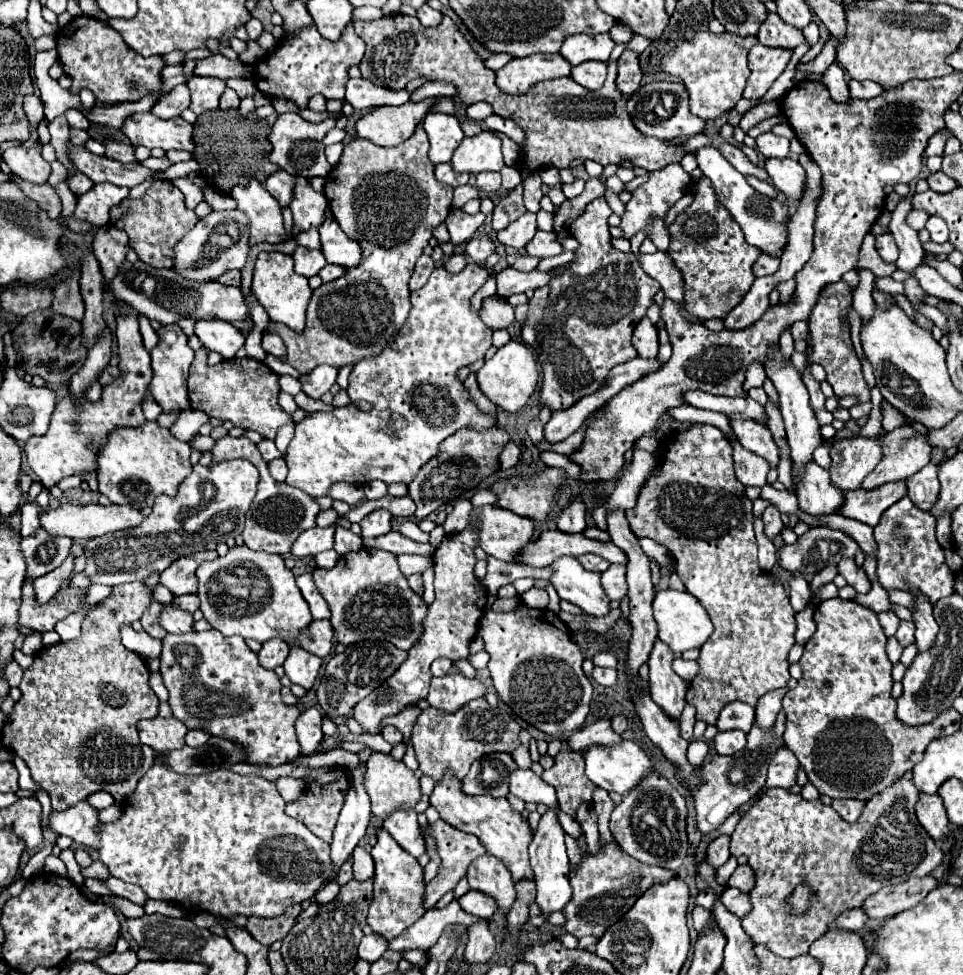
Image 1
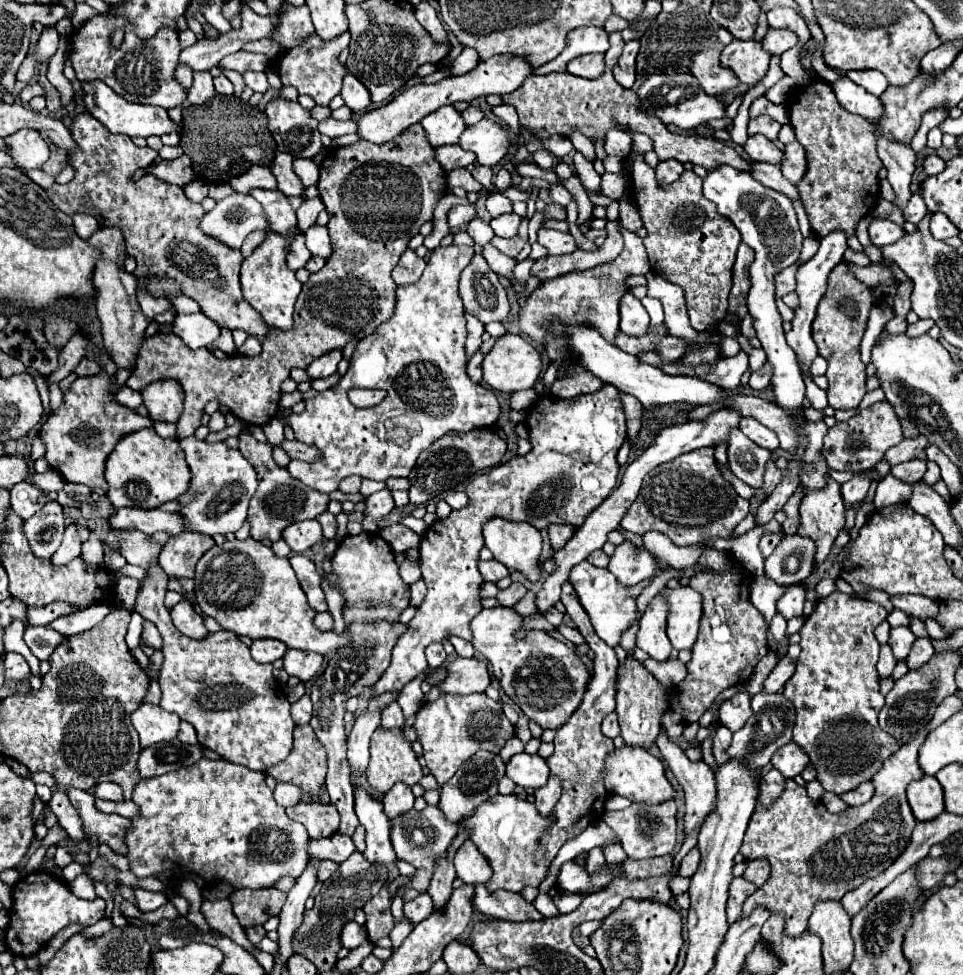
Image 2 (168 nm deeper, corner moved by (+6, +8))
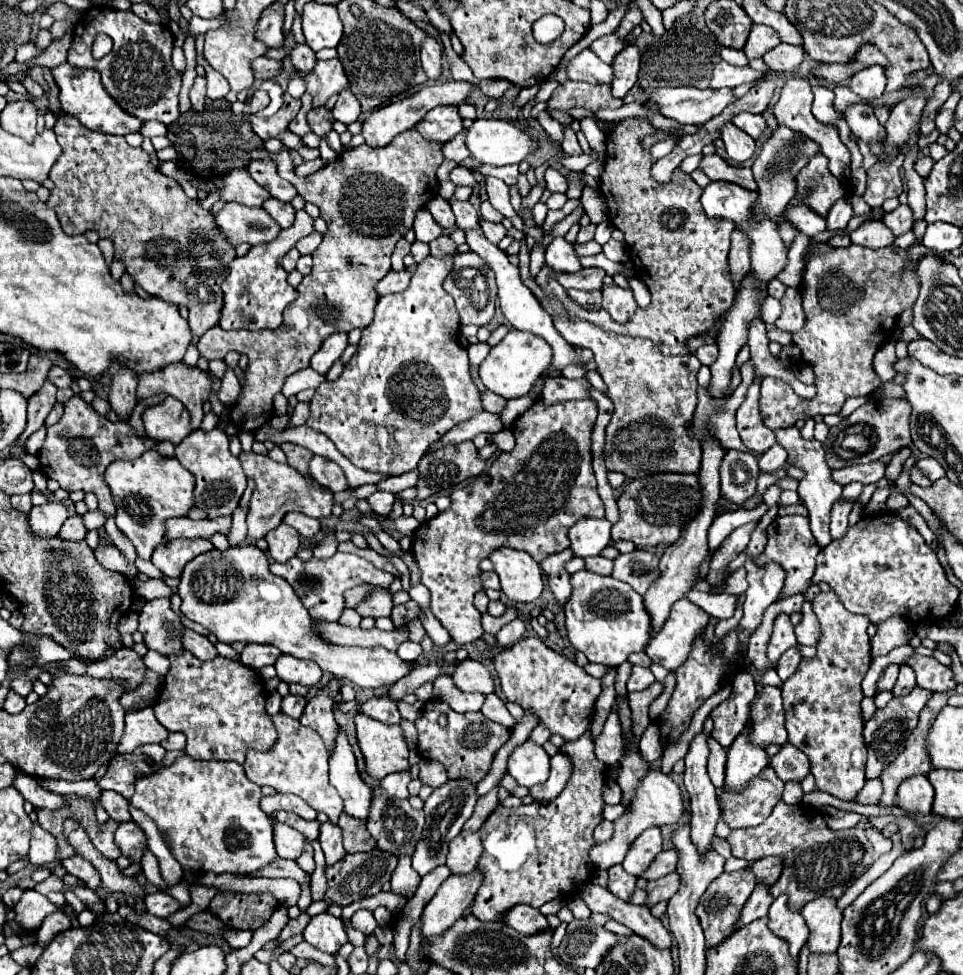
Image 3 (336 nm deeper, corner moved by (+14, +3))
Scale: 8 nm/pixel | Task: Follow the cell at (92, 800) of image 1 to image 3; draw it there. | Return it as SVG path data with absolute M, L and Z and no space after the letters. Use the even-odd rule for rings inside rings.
M102 791L102 807L118 823L126 823L132 819L128 811L128 801L116 791Z

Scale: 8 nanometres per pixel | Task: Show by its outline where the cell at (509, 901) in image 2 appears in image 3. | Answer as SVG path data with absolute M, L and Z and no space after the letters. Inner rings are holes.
M530 905L512 907L506 913L504 921L506 921L506 925L510 925L516 931L520 931L522 935L534 935L538 931L546 931L546 927L548 927L546 917L538 909L530 907Z

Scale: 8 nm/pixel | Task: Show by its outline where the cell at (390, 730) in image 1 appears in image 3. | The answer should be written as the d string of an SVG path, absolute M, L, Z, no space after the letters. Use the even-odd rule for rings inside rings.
M374 695L366 703L362 703L358 709L364 715L370 715L370 717L382 721L382 723L388 723L388 725L394 725L394 723L402 721L402 717L398 713L398 707L396 707L396 701L390 701L386 695Z

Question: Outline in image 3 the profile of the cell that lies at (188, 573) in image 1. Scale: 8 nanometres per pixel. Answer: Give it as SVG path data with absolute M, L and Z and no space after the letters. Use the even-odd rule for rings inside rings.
M174 539L162 543L152 553L152 563L168 577L178 577L188 561L214 549L208 539Z

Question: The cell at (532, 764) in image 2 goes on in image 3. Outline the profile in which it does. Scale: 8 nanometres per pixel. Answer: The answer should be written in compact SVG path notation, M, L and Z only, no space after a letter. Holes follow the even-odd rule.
M526 739L518 745L508 759L508 773L524 787L534 787L544 783L550 773L550 755L536 745L532 739Z

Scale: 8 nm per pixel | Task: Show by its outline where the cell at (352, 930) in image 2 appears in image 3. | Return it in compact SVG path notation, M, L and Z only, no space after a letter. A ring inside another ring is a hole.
M320 913L314 915L312 921L308 923L308 927L304 929L304 939L314 945L320 951L326 953L336 953L346 941L346 931L342 925L342 919L330 915L330 913Z

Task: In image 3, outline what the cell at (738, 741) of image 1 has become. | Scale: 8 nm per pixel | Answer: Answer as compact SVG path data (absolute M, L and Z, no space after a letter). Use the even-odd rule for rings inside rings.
M710 739L710 757L708 757L708 775L710 781L714 783L714 787L722 787L724 785L724 771L726 771L726 749L716 743L714 739Z

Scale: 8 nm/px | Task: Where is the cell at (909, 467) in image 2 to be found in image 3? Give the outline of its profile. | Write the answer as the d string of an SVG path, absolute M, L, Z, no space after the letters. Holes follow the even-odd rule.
M926 457L926 459L920 459L916 465L922 469L922 473L924 473L930 481L936 481L936 479L944 477L944 469L942 469L942 465L940 465L936 459Z

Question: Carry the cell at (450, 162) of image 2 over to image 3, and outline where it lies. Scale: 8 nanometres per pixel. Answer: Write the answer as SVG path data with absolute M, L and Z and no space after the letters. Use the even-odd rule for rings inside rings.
M466 129L460 135L456 135L450 143L444 143L444 147L442 147L444 157L450 159L450 161L456 161L458 165L462 165L470 157L470 151L468 151L464 141L466 141Z

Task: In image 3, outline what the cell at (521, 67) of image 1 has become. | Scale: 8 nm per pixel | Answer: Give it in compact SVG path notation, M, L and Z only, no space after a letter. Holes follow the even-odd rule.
M450 81L450 83L436 83L432 87L424 85L416 95L408 97L408 99L402 99L398 103L392 103L388 107L382 107L382 109L376 109L372 111L366 119L364 119L364 125L362 125L362 135L366 139L366 143L370 147L386 147L396 135L400 135L402 131L406 129L412 129L432 107L438 107L438 105L460 105L468 95L470 95L470 89L474 89L476 85L472 83L466 83L466 81Z

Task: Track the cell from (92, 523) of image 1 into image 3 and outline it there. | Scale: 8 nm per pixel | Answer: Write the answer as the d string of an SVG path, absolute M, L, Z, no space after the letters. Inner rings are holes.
M174 517L166 521L166 533L168 541L184 537L184 539L210 539L214 533L228 535L232 527L232 517L222 519L204 519L204 521L192 521L188 517Z

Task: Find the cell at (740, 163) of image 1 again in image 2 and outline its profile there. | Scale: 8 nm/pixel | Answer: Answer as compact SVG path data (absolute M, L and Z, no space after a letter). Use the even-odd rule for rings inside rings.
M750 162L748 174L750 174L754 180L762 182L764 186L770 186L770 188L774 188L774 190L786 194L788 198L800 198L796 186L792 186L792 184L782 176L780 168L774 166L774 164L766 164L766 162Z

